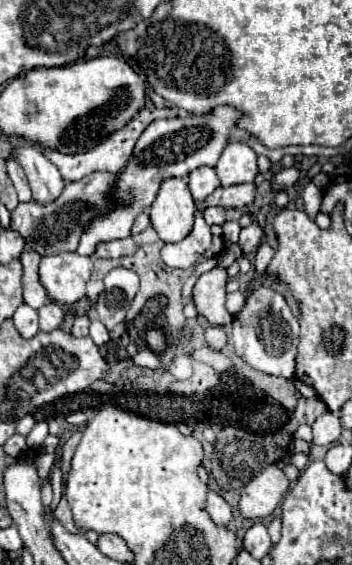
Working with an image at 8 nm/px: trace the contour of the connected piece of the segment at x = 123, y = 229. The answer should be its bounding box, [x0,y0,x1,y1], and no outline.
[76,105,242,255]

